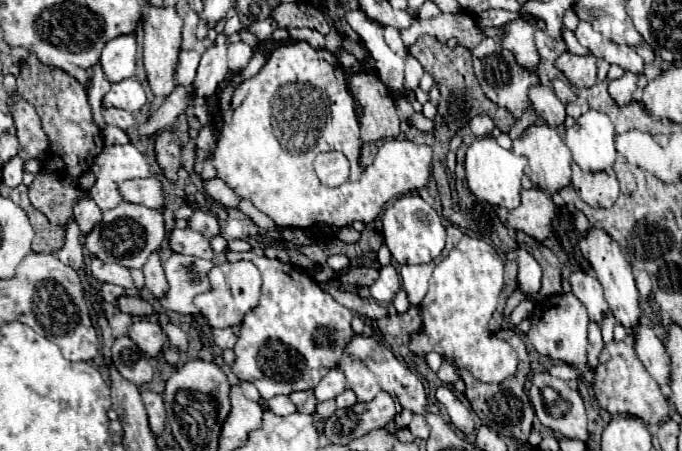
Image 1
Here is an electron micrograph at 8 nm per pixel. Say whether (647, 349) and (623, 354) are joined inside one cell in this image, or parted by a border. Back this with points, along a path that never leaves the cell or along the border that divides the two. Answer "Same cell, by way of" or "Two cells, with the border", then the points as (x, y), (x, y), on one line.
Two cells, with the border (632, 342), (637, 357), (643, 362), (649, 375), (659, 384), (662, 392), (666, 394)

